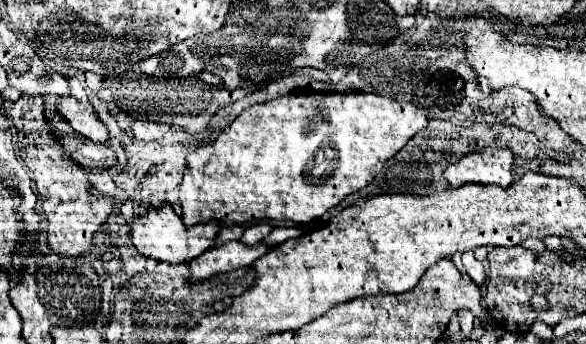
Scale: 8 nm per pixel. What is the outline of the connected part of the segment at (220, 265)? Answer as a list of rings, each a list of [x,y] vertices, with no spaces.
[[[229,241],[217,249],[209,249],[207,253],[203,253],[201,257],[197,257],[189,263],[189,269],[191,269],[189,283],[197,285],[215,275],[235,271],[243,265],[253,265],[253,261],[257,261],[265,253],[269,253],[269,249],[263,241],[253,247],[243,245],[239,241]]]

